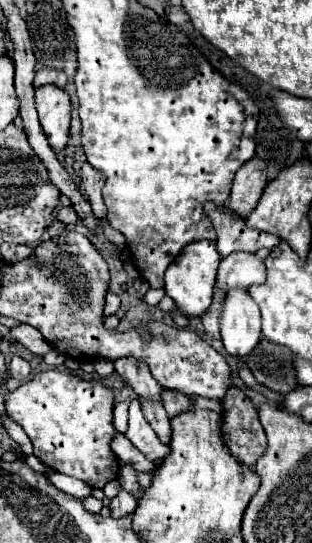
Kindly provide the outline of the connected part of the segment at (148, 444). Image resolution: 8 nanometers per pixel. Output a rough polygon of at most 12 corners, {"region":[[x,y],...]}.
{"region":[[139,400],[129,404],[125,434],[149,460],[165,458],[171,448],[161,444],[141,414]]}

